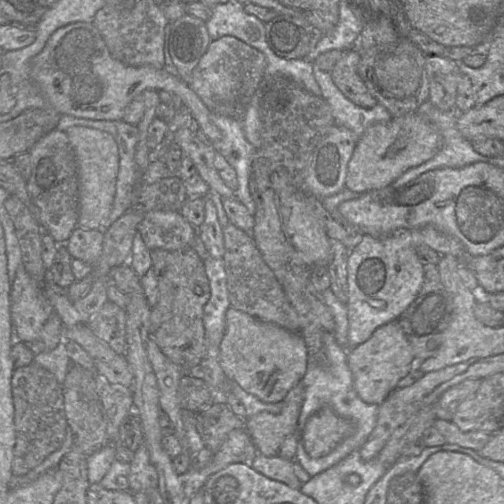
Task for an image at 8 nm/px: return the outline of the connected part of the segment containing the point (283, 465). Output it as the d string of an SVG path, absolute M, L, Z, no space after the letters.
M256 454L250 463L250 466L264 476L282 482L289 487L300 490L302 482L295 475L293 470L293 461L277 456L265 456Z

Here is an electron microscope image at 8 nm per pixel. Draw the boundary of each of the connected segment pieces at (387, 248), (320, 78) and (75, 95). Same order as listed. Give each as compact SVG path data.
M432 225L416 229L397 229L375 237L362 235L349 250L347 263L348 298L348 347L365 342L380 326L397 320L419 293L425 275L424 265L416 254L416 246L424 244L442 256L464 258L463 245Z
M313 65L315 80L320 87L321 96L329 104L335 118L335 124L351 130L359 139L370 126L387 123L392 117L387 109L377 103L372 108L362 108L338 89L331 74Z
M75 22L56 30L48 39L43 50L32 59L30 74L49 106L60 115L92 120L122 120L127 106L135 96L145 90L155 90L158 93L164 90L182 99L184 107L189 110L191 117L197 121L211 144L222 136L221 131L210 118L209 108L187 83L168 73L165 68L157 69L149 65L128 66L113 58L103 37L93 23Z

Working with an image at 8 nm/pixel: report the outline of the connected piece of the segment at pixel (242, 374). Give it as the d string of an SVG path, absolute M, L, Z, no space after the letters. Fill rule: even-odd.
M231 307L226 312L219 361L227 377L244 391L263 402L278 403L304 377L308 353L305 341L299 334Z

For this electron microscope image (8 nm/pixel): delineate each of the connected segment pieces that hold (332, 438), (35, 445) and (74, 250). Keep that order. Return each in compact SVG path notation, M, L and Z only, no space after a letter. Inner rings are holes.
M322 408L306 420L300 439L307 454L319 458L330 453L353 431L351 421L338 416L330 408Z
M32 363L15 368L12 376L16 444L12 474L21 476L40 465L56 451L65 438L65 406L63 386L45 368Z
M76 227L65 247L73 259L95 266L102 254L104 231L102 229L83 229Z

